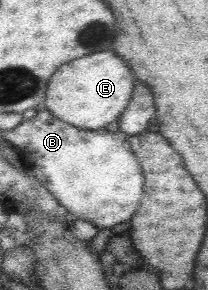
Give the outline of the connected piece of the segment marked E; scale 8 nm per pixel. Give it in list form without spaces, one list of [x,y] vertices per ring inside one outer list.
[[[113,50],[95,52],[83,56],[67,66],[61,66],[48,82],[44,103],[46,109],[67,123],[83,130],[99,130],[107,124],[117,123],[117,118],[123,114],[135,86],[137,76],[129,68],[129,64],[119,58]]]

